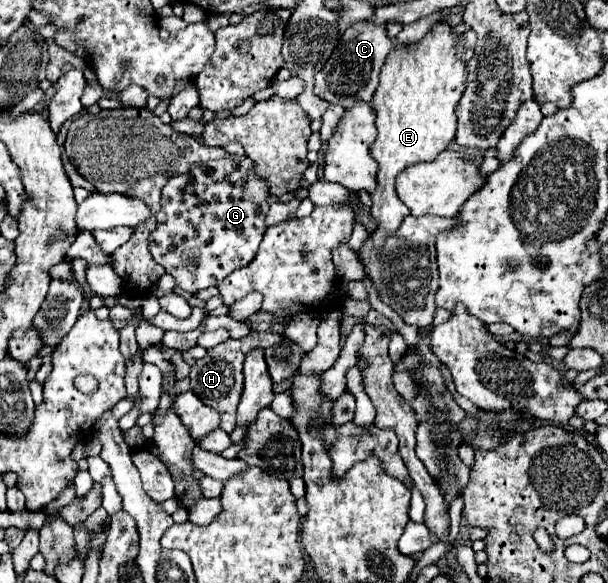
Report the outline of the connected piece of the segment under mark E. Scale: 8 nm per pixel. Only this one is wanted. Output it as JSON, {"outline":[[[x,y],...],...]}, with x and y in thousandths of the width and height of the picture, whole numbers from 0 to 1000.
{"outline":[[[725,34],[712,41],[706,58],[699,58],[686,75],[653,79],[633,99],[623,130],[627,141],[610,172],[623,223],[610,250],[610,268],[623,278],[620,326],[610,333],[610,367],[623,381],[623,391],[613,401],[617,425],[627,425],[627,415],[633,415],[633,408],[643,405],[673,367],[673,357],[650,329],[653,298],[692,274],[712,274],[748,237],[748,182],[768,141],[768,110],[752,99],[755,69],[758,62],[748,58],[745,45],[735,34]]]}

